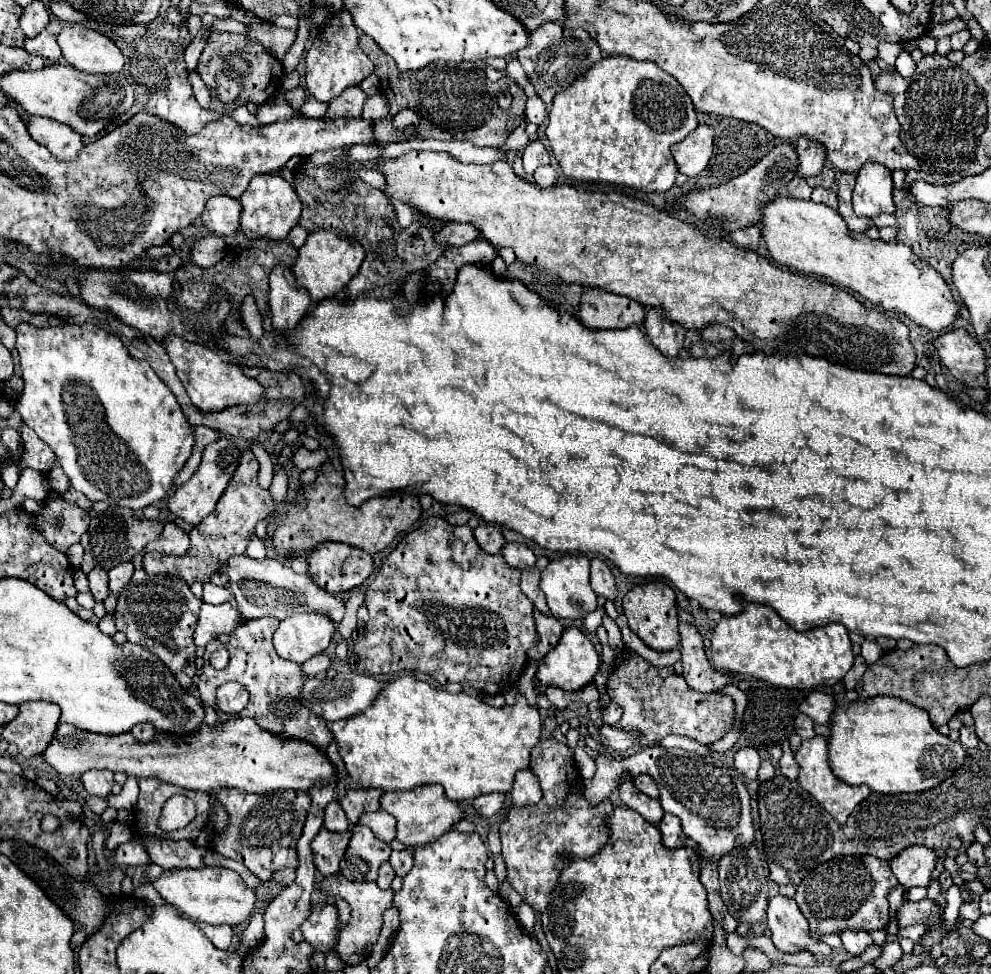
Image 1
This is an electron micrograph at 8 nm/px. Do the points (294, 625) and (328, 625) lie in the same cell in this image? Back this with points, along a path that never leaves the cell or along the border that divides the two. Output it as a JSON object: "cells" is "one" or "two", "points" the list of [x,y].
{"cells":"one","points":[[311,629]]}

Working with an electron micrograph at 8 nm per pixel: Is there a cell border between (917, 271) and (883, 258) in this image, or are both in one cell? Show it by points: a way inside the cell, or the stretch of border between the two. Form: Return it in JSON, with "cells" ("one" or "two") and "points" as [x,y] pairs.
{"cells":"one","points":[[900,266]]}

